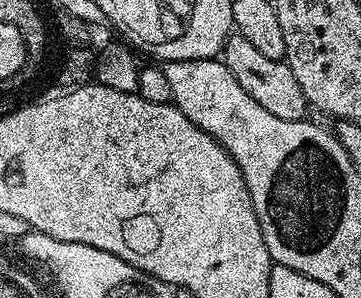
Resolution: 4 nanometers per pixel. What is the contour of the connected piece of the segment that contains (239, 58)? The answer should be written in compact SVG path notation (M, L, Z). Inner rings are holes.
M231 33L228 41L224 44L222 60L230 72L234 72L234 80L242 84L243 90L257 102L266 108L266 112L271 112L281 120L305 121L309 117L310 107L306 96L302 93L302 87L298 85L298 79L294 77L294 72L290 72L287 61L279 62L270 60L270 56L265 56L258 51L253 44L247 40L246 36L238 33Z

